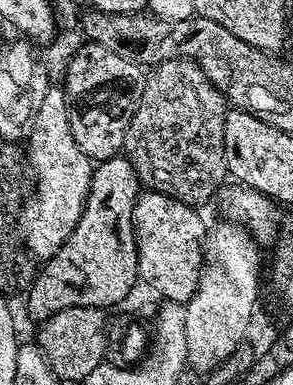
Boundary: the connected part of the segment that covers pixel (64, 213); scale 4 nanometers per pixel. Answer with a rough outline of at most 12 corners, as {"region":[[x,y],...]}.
{"region":[[48,86],[25,143],[35,204],[21,239],[53,258],[77,225],[92,160],[67,92]]}

